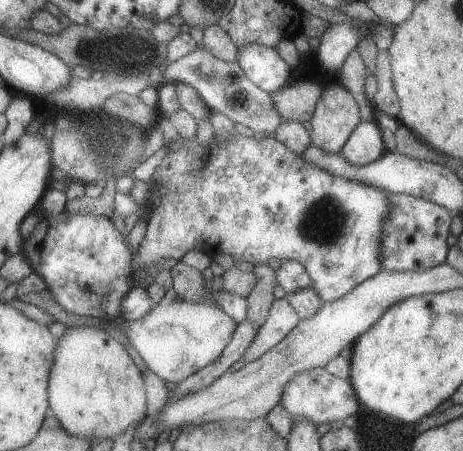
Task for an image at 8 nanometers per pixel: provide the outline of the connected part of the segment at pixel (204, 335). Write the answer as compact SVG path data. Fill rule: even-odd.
M164 301L154 306L143 318L116 318L117 328L127 336L131 346L153 372L171 382L181 382L223 354L239 323L222 306L207 302Z

